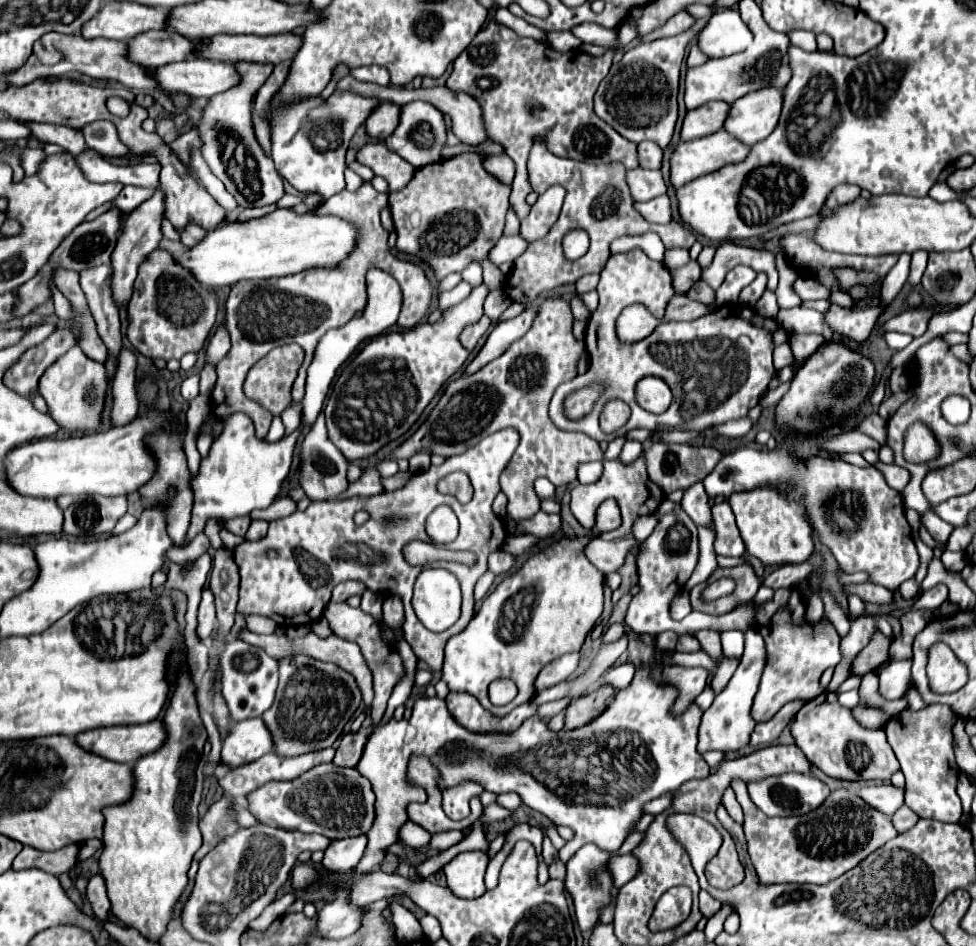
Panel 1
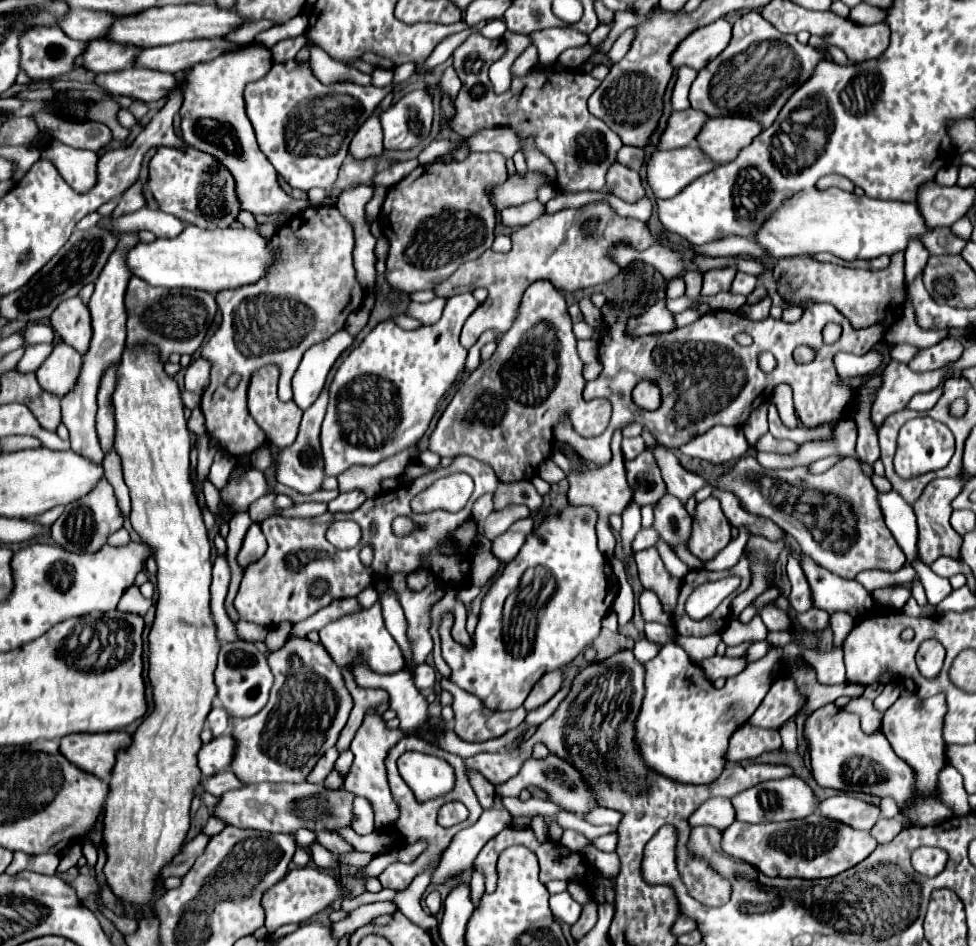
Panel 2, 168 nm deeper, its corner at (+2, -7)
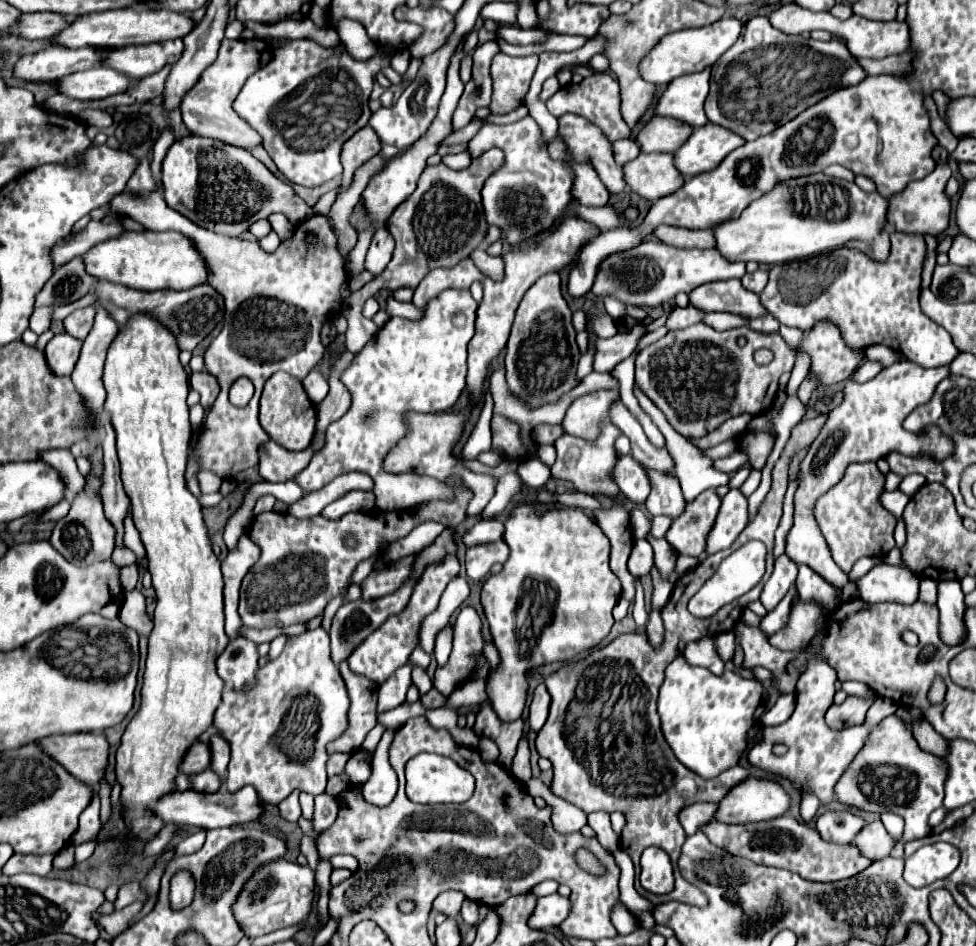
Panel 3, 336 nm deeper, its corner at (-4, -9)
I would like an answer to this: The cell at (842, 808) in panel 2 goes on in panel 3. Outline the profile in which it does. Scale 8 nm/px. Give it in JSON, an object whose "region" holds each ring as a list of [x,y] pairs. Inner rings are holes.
{"region":[[[827,810],[817,818],[815,828],[827,842],[851,842],[867,822],[847,810]]]}

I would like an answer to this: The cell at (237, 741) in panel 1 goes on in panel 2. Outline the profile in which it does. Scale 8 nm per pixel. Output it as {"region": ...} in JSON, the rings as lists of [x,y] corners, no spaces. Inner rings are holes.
{"region":[[[229,734],[213,738],[209,744],[203,744],[197,754],[197,766],[201,774],[211,776],[227,770],[231,764],[233,752],[235,752],[235,740]]]}

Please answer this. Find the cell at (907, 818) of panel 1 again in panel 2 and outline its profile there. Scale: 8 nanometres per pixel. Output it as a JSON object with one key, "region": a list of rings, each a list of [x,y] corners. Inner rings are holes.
{"region":[[[891,818],[891,820],[877,820],[877,824],[871,828],[871,836],[877,840],[877,844],[887,844],[891,842],[897,834],[901,832],[901,826],[899,826],[899,820],[897,818]]]}

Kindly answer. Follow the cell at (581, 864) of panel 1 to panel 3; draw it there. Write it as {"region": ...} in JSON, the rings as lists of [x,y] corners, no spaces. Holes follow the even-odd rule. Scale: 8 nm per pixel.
{"region":[[[559,894],[543,896],[543,898],[537,900],[535,912],[529,918],[529,926],[531,928],[541,928],[541,930],[557,928],[565,920],[565,916],[569,916],[569,912],[571,912],[569,898],[559,896]]]}

